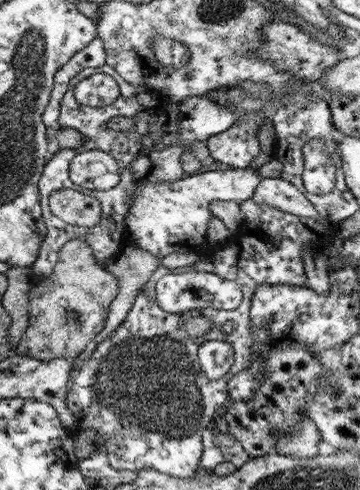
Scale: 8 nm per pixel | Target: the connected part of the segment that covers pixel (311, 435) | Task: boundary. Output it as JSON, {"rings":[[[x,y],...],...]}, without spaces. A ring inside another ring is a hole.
{"rings":[[[299,410],[298,418],[299,422],[295,424],[296,433],[279,436],[272,451],[306,460],[319,454],[317,444],[322,440],[322,436],[318,426],[310,418],[307,418],[301,410]]]}

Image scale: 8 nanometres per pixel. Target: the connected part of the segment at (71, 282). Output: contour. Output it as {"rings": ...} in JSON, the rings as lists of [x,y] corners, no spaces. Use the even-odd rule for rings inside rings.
{"rings":[[[84,239],[66,241],[53,273],[32,286],[28,292],[28,328],[15,349],[18,356],[27,355],[40,361],[56,358],[76,360],[89,342],[104,330],[110,304],[119,292],[119,280],[95,261],[93,251]]]}

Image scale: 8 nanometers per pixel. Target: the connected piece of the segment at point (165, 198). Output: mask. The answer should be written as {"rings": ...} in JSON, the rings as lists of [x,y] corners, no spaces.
{"rings":[[[224,167],[201,174],[189,174],[182,179],[140,185],[125,216],[124,234],[129,233],[129,242],[125,244],[145,250],[156,258],[178,251],[196,255],[207,246],[208,223],[213,215],[209,204],[213,200],[236,201],[240,204],[253,198],[260,183],[258,172],[251,167]]]}

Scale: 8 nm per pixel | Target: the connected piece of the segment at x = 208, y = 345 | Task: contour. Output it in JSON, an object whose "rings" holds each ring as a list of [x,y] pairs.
{"rings":[[[208,340],[198,350],[201,369],[211,380],[221,378],[234,364],[234,349],[229,342]]]}

